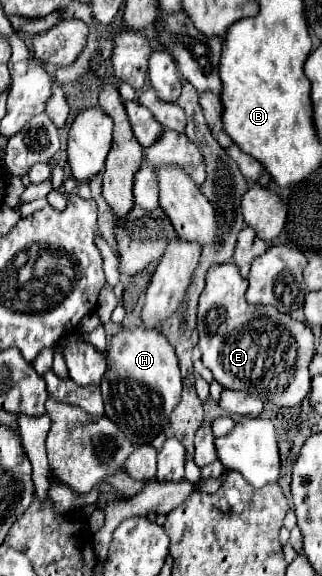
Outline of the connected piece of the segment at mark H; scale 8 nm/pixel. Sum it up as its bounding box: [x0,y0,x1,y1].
[101,327,181,445]

